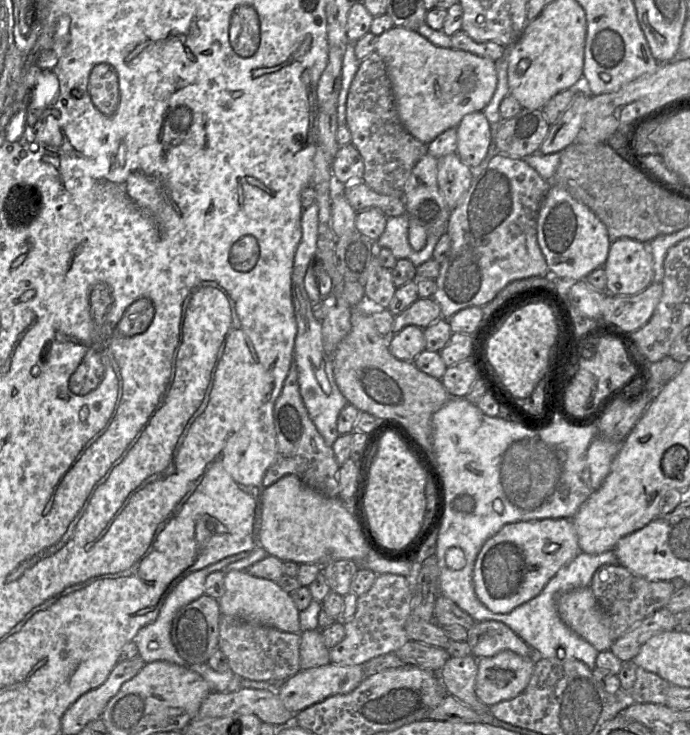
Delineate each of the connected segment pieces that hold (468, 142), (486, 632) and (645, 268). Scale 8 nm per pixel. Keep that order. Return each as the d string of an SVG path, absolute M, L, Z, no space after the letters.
M478 111L465 115L456 127L456 153L470 168L486 157L492 142L492 126L483 111Z
M498 621L476 622L467 630L466 643L476 659L492 657L502 651L511 651L523 657L537 658L534 651L507 625Z
M621 238L611 243L606 263L606 293L632 296L653 282L653 257L648 243Z

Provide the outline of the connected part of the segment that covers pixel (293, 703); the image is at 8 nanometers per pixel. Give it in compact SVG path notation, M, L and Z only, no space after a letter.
M329 663L324 666L300 670L296 675L285 680L277 689L277 694L285 708L298 712L337 694L347 694L357 688L364 680L362 665L342 666Z

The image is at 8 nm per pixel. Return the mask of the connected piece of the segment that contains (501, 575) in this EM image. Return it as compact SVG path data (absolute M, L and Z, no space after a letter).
M571 519L506 524L481 548L473 569L474 591L491 612L506 614L536 597L558 570L581 552Z

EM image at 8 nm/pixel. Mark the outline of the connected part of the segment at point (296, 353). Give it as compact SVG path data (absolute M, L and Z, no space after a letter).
M316 202L303 210L301 217L302 237L294 255L291 292L297 323L297 334L293 349L293 360L297 367L300 394L309 417L325 440L325 443L328 446L332 446L339 436L337 430L338 415L342 408L348 404L348 401L335 382L331 356L327 354L323 345L322 323L313 315L312 303L304 286L308 265L317 248L318 211L319 208Z

